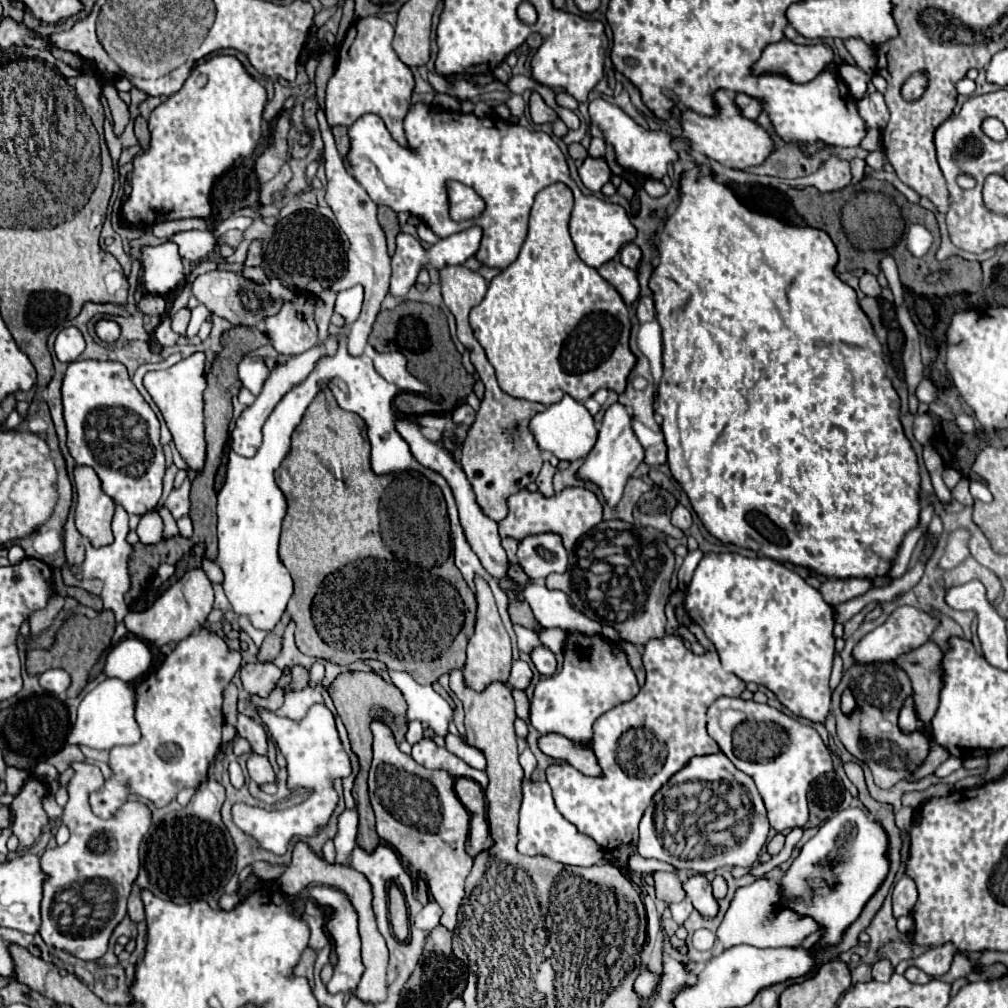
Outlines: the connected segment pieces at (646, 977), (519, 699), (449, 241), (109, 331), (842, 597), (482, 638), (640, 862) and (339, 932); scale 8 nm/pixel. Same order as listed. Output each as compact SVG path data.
M641 971L641 975L635 981L635 991L641 995L641 999L651 997L655 987L659 985L659 975L653 975L649 971Z
M513 689L513 699L515 699L515 705L517 705L517 717L525 719L529 717L529 699L527 699L527 693L521 691L521 689Z
M471 227L459 233L453 233L445 239L439 239L435 245L431 247L423 247L419 239L407 235L407 233L399 233L397 235L397 249L393 255L393 277L391 277L391 295L407 295L407 291L415 285L417 275L421 269L443 269L449 265L461 265L465 259L473 257L477 253L481 241L481 229L479 227Z
M105 317L105 319L99 319L99 321L95 323L95 333L97 333L97 337L99 337L101 341L105 341L105 343L115 343L115 341L119 339L119 335L121 335L121 327L119 327L119 323L117 323L115 319Z
M827 579L821 585L821 595L825 595L825 601L831 607L835 607L843 601L865 595L871 589L871 585L871 579Z
M475 579L475 587L477 587L477 625L475 625L475 635L469 639L467 645L467 663L463 667L463 677L465 677L465 685L477 693L485 691L487 685L499 681L499 683L507 683L509 679L509 669L511 669L511 641L509 635L501 623L495 599L491 595L489 585L483 579Z
M631 853L627 859L627 867L633 873L655 873L655 871L677 871L675 867L669 867L669 863L661 863L657 859L643 859L639 853Z
M311 887L309 895L317 901L317 905L327 907L329 909L329 919L325 923L327 927L327 935L333 941L335 953L337 953L337 965L335 965L335 973L331 977L331 981L327 983L329 993L349 993L357 989L357 983L365 971L365 965L361 961L361 939L359 939L359 929L357 929L357 911L355 907L349 903L349 897L333 887Z

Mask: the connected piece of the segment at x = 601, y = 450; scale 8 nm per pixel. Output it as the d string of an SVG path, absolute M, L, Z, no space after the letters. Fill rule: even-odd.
M613 403L603 417L601 429L599 429L599 437L595 447L591 449L589 457L585 459L585 463L579 469L579 477L581 479L591 479L595 485L599 485L605 501L609 507L615 507L623 495L623 487L627 483L627 479L631 477L631 473L637 469L637 465L643 461L643 447L637 439L637 435L633 433L631 427L631 417L627 413L627 409L621 403Z

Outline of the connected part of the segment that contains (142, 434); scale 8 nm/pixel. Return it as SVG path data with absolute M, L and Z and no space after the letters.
M73 361L65 371L61 395L67 447L75 463L93 467L101 481L101 489L129 515L145 515L147 511L153 511L161 499L165 475L165 455L159 443L159 419L131 383L127 369L117 361Z

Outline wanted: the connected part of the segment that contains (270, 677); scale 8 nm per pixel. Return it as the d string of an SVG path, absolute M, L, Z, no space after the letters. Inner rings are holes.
M247 663L241 667L241 683L249 695L267 697L283 677L283 669L273 663Z

